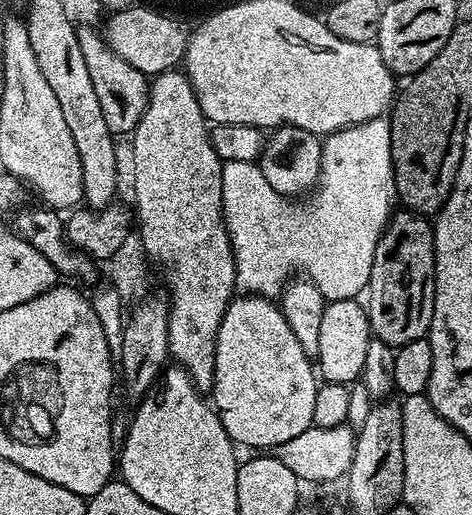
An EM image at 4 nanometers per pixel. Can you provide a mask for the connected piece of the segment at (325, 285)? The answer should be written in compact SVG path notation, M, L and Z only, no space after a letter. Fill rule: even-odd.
M388 117L372 118L363 124L324 135L321 143L321 174L308 196L298 200L275 192L267 184L260 165L227 162L223 172L223 216L235 256L236 289L249 296L276 299L294 276L304 276L323 292L326 302L357 298L368 287L375 248L386 224L395 213L395 176L391 160L391 128Z

